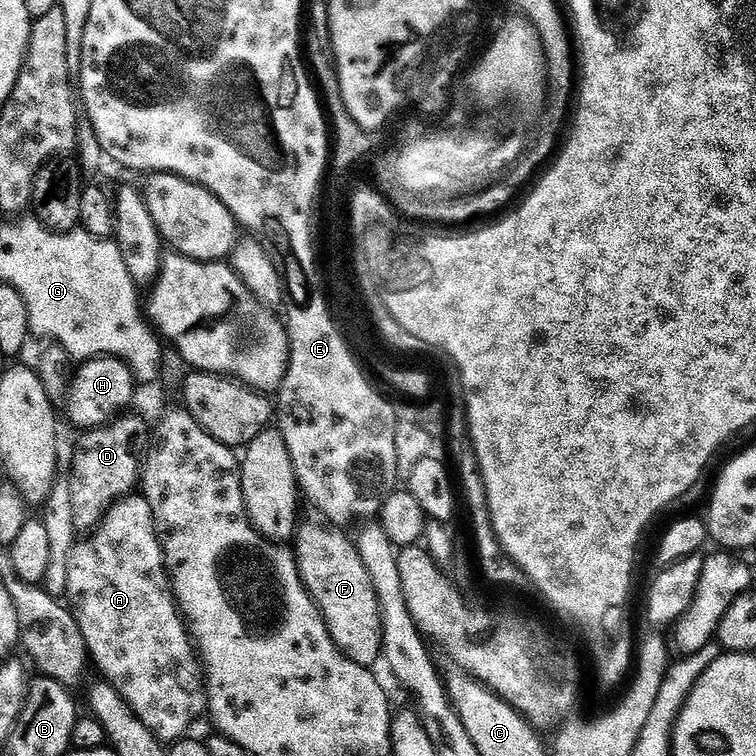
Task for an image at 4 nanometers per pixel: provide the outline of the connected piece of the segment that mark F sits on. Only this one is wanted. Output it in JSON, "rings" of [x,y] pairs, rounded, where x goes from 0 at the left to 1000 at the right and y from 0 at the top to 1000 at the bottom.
{"rings":[[[434,690],[426,693],[396,694],[389,710],[389,734],[392,747],[397,751],[397,763],[405,775],[405,780],[413,787],[413,794],[422,804],[429,825],[434,829],[434,837],[444,856],[479,882],[491,885],[496,873],[501,874],[505,868],[505,851],[508,847],[507,832],[503,828],[503,798],[497,791],[497,782],[489,770],[489,762],[484,759],[484,749],[479,749],[476,729],[470,718],[448,697]]]}

